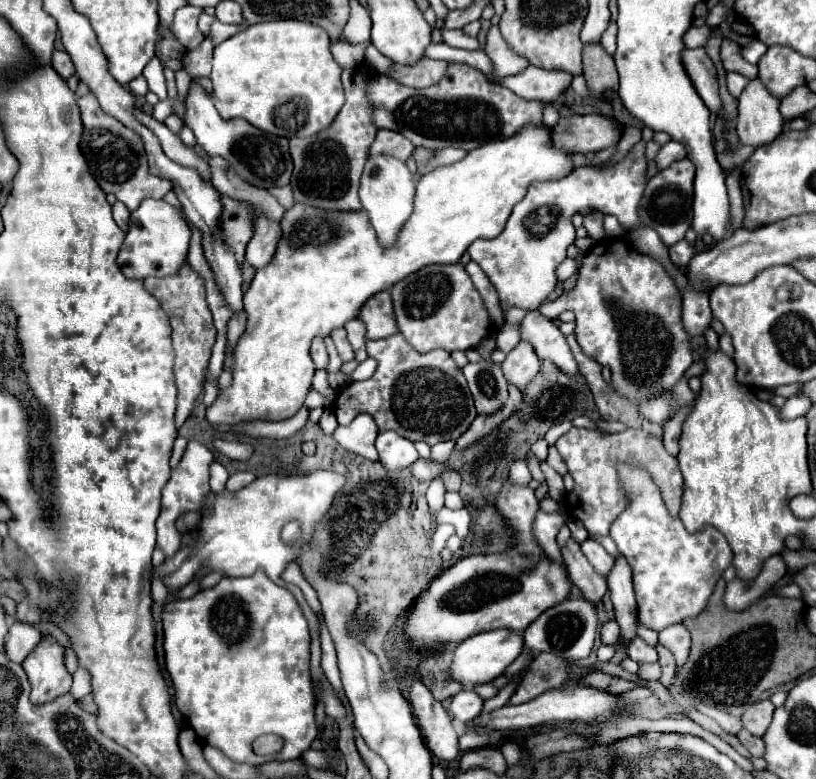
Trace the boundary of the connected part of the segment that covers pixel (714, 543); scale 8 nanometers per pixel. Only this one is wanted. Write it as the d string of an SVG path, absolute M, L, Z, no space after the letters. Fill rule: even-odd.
M620 463L618 479L630 501L612 523L610 537L632 569L640 623L648 629L662 631L670 625L682 623L686 617L700 615L708 605L716 581L732 565L728 541L712 525L688 533L682 521L668 513L660 489L644 467Z

